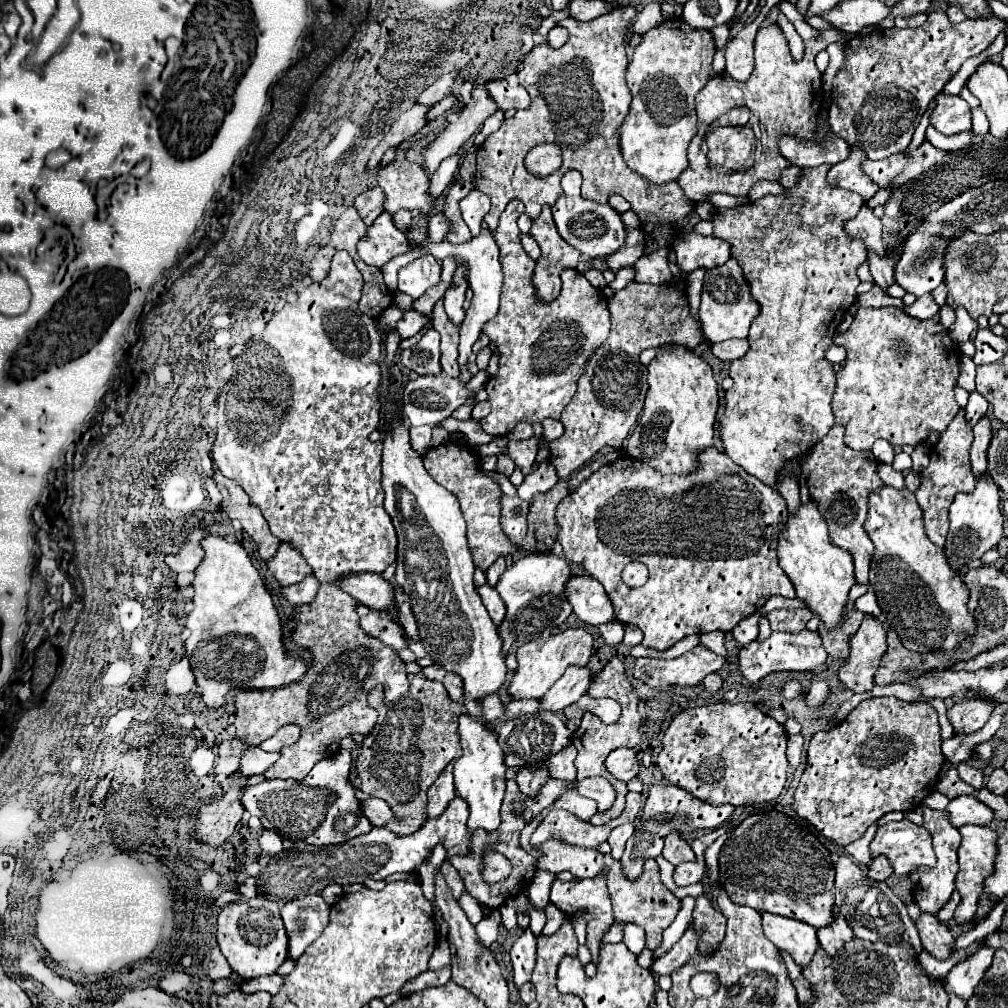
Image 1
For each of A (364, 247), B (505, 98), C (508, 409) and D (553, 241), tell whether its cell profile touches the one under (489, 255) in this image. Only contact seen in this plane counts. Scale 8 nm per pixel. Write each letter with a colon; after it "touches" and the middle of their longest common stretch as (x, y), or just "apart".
A: touches (399, 254)
B: apart
C: touches (502, 279)
D: apart

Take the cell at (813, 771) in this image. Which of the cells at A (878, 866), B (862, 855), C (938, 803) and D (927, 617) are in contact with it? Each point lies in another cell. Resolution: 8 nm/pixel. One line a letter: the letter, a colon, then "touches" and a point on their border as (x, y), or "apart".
A: apart
B: touches (859, 837)
C: touches (927, 796)
D: apart

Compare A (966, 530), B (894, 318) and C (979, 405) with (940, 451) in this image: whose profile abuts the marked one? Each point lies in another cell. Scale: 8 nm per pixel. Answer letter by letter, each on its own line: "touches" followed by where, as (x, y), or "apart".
A: touches (949, 508)
B: touches (950, 421)
C: touches (966, 419)

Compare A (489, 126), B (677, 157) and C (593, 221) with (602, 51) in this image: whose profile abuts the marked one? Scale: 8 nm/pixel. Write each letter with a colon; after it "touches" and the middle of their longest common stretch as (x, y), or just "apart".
A: touches (491, 133)
B: touches (618, 136)
C: touches (580, 187)

